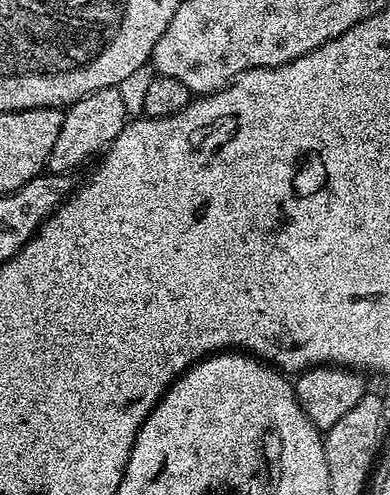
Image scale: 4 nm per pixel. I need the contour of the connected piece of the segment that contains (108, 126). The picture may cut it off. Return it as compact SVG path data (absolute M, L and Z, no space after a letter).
M102 88L77 103L71 105L63 114L61 134L57 134L57 142L53 150L49 150L46 171L51 174L71 174L90 156L98 157L121 134L121 130L129 122L127 116L127 100L119 88Z

